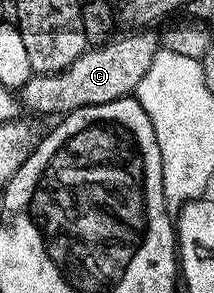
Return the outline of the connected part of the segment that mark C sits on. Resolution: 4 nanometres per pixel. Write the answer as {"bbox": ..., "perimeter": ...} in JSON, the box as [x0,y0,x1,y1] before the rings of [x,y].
{"bbox":[17,30,161,118],"perimeter":[[[135,30],[132,32],[135,32],[132,36],[123,36],[120,40],[111,38],[106,44],[88,47],[87,51],[81,54],[81,58],[77,58],[77,62],[73,62],[65,70],[33,74],[29,78],[29,82],[25,82],[25,86],[18,89],[17,99],[20,105],[26,111],[28,108],[29,111],[40,112],[43,116],[59,118],[78,108],[97,106],[105,102],[120,100],[123,96],[131,96],[136,86],[141,82],[141,78],[145,76],[145,70],[149,70],[153,58],[161,51],[160,37],[154,36],[151,30]]]}

